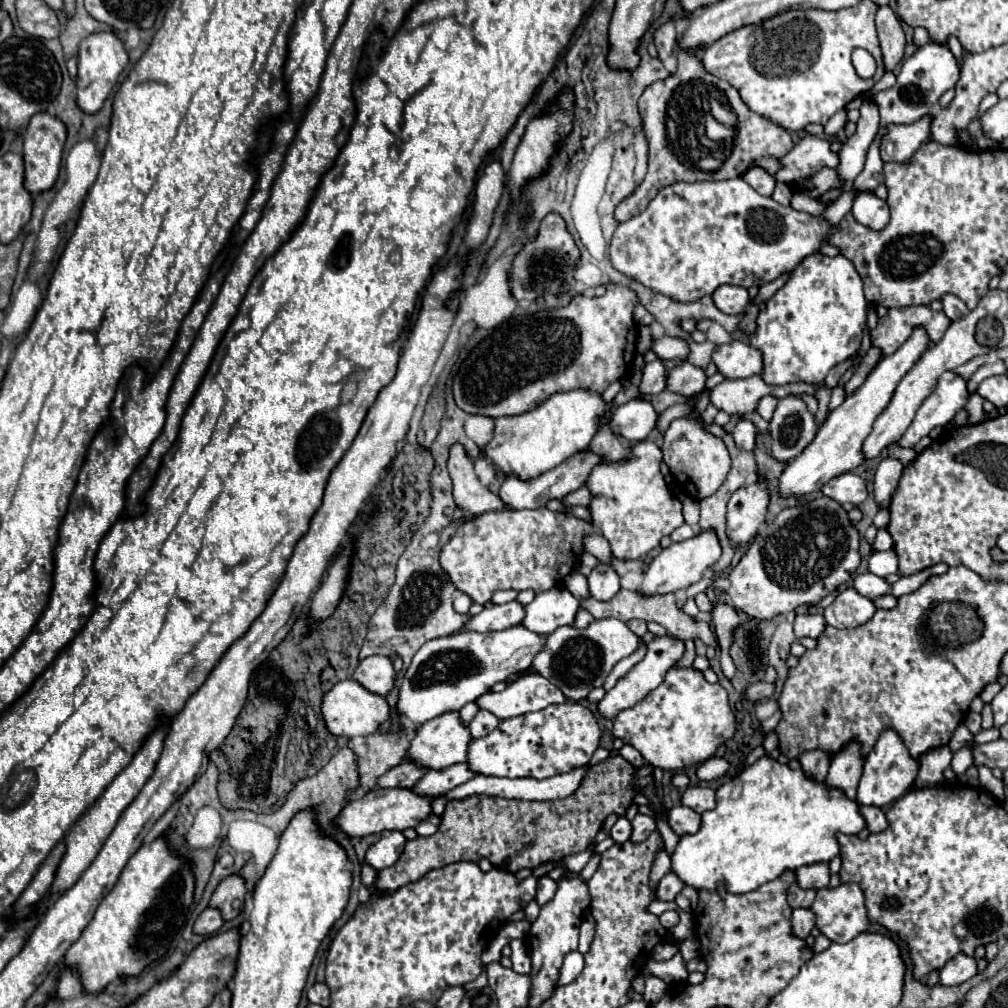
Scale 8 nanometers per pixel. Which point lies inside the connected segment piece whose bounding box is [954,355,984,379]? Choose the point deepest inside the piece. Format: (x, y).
(968, 369)

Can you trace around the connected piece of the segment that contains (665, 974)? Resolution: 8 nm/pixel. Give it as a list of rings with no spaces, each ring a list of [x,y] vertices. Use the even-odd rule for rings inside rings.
[[[680,953],[674,955],[672,959],[668,959],[668,961],[648,961],[646,967],[644,967],[644,973],[660,977],[668,985],[684,983],[688,979],[688,971],[686,971],[686,965],[684,965]]]

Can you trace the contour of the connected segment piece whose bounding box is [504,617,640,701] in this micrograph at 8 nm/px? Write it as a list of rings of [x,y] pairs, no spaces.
[[[606,617],[606,619],[594,619],[586,629],[576,627],[558,627],[554,633],[548,635],[548,641],[544,643],[544,649],[534,657],[532,665],[526,671],[512,673],[504,679],[506,685],[518,681],[524,673],[538,673],[546,677],[550,683],[554,683],[568,699],[582,701],[592,689],[602,687],[612,667],[622,659],[634,653],[640,645],[640,639],[626,627],[624,621]]]

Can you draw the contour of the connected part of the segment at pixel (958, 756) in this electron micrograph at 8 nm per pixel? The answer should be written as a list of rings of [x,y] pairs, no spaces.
[[[970,749],[956,751],[954,757],[952,757],[952,765],[950,767],[954,769],[956,775],[962,775],[968,767],[972,767],[972,753],[970,753]]]

